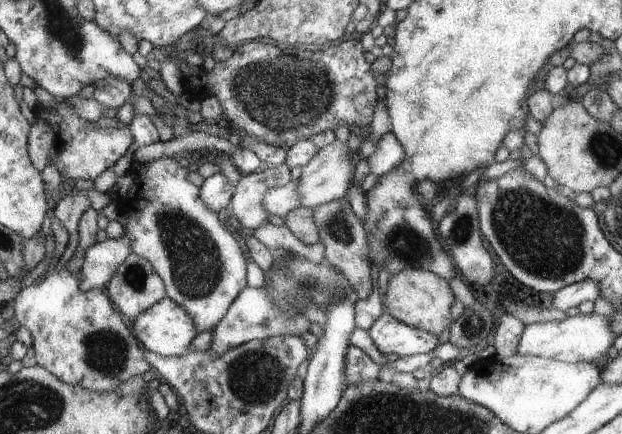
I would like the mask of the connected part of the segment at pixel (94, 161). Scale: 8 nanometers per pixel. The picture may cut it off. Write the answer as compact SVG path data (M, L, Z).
M56 99L60 106L45 108L39 102L34 108L36 121L31 125L29 137L30 157L37 169L44 171L49 165L59 169L64 179L95 179L102 172L114 167L134 140L128 128L104 128L94 122L79 118L66 102Z

